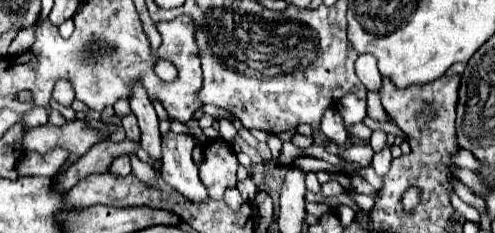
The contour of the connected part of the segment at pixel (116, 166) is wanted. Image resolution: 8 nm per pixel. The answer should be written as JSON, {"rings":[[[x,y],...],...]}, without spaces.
{"rings":[[[118,158],[118,160],[114,160],[112,162],[112,166],[110,166],[110,172],[112,174],[118,174],[118,176],[128,176],[130,172],[132,172],[132,168],[130,168],[130,158]]]}

